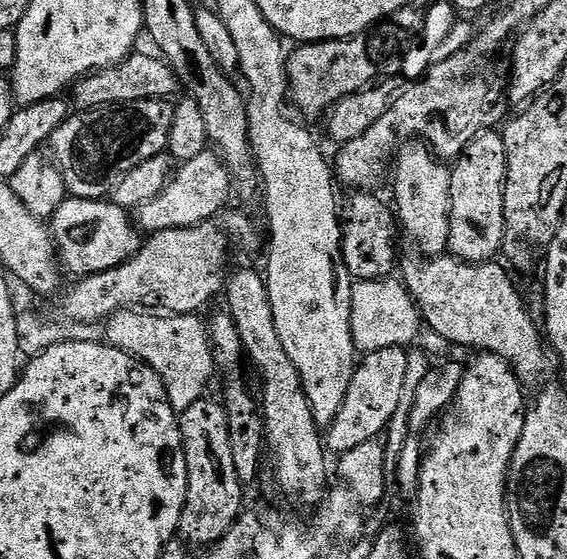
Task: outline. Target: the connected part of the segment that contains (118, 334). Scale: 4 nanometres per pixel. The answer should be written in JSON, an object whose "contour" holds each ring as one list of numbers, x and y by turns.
{"contour":[[137,309,118,310,105,321,106,342,152,368,166,389,175,412,192,408,207,393,210,377,215,377,214,352,210,349,210,331,198,314,155,316]]}

